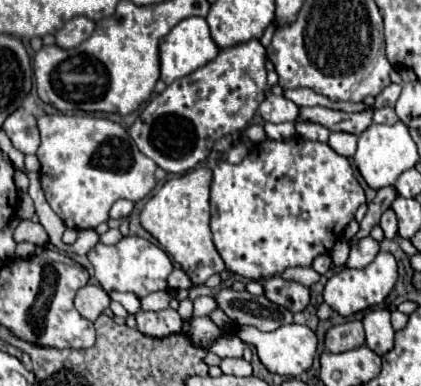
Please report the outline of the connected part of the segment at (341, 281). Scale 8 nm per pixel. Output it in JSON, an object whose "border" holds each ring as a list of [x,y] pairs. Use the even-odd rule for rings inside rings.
{"border":[[[379,252],[377,258],[367,268],[361,268],[361,270],[341,268],[339,272],[335,272],[325,284],[323,298],[341,316],[351,316],[351,314],[359,312],[359,310],[365,310],[373,304],[381,304],[387,298],[387,294],[393,290],[395,280],[397,280],[397,262],[395,262],[395,258],[389,252]]]}

